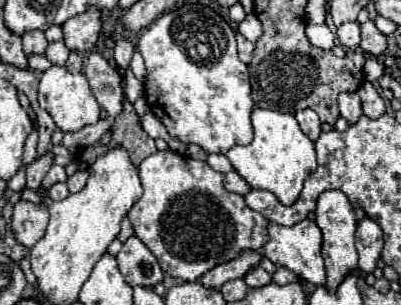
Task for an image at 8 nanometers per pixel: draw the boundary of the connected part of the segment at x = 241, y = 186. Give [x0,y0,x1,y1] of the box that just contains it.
[225,171,251,195]

